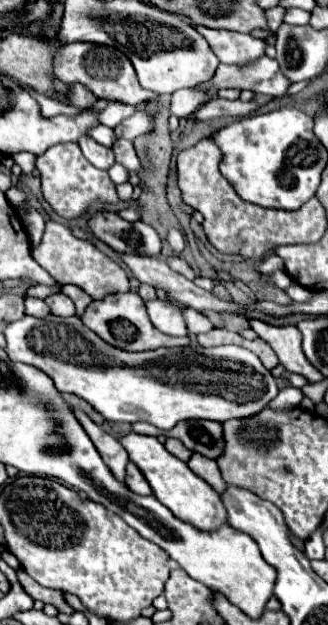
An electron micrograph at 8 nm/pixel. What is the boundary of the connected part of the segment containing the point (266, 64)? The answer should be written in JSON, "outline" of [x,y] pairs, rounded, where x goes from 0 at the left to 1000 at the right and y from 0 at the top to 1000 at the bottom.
{"outline":[[[796,90],[777,99],[741,106],[668,102],[655,122],[625,134],[637,144],[668,141],[723,141],[723,144],[777,144],[820,154],[863,154],[887,131],[851,118],[851,106],[832,93]]]}

